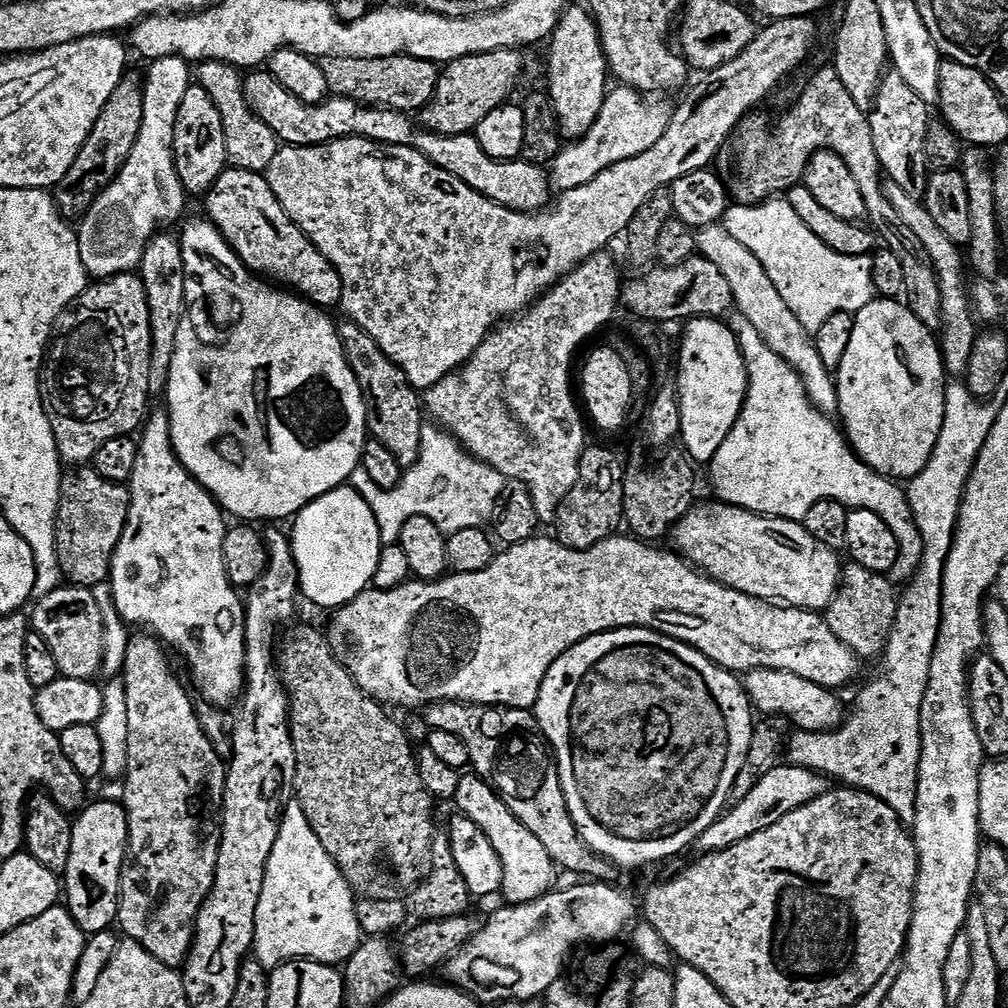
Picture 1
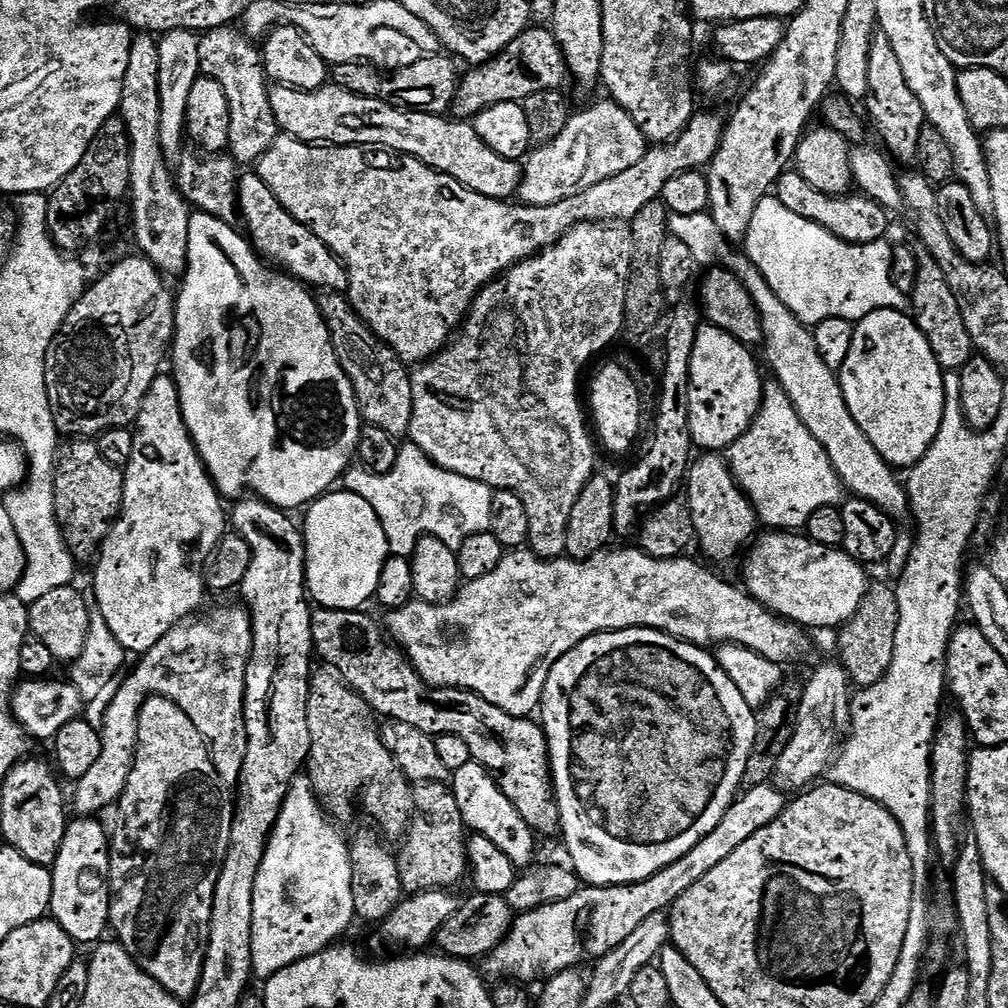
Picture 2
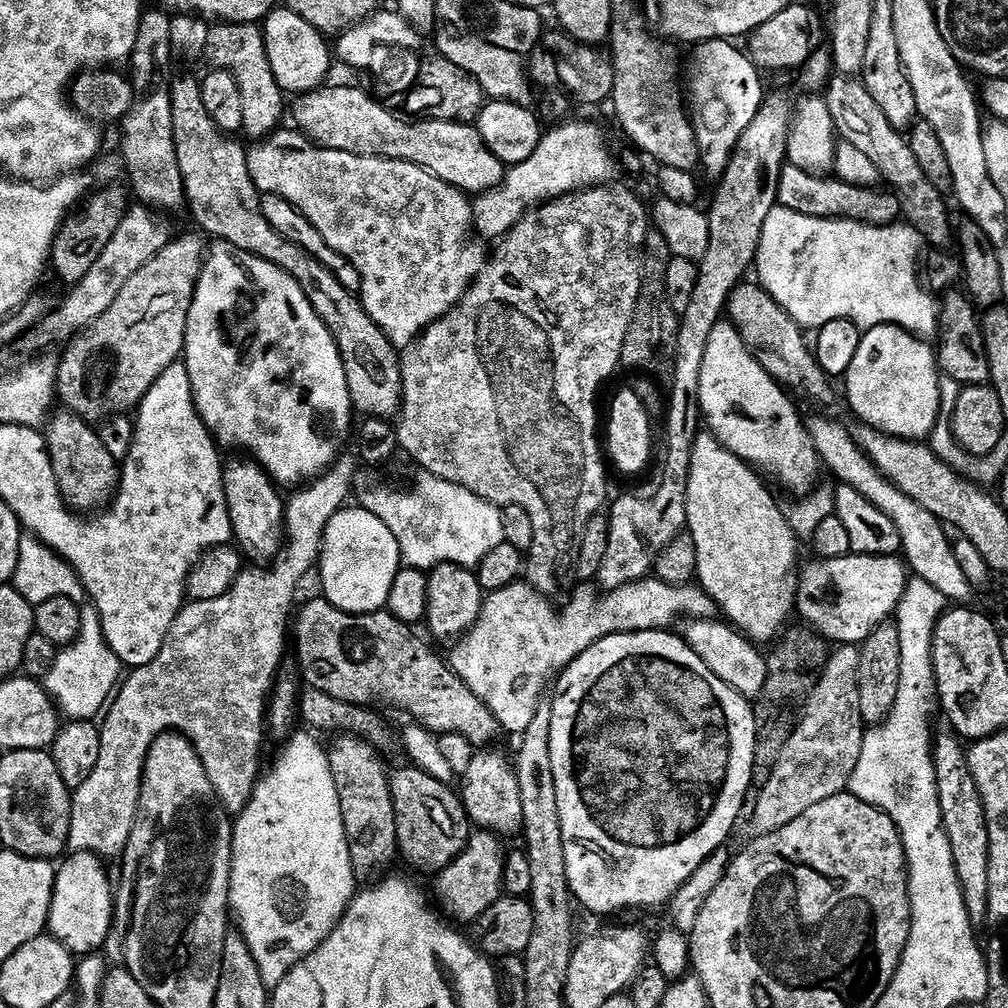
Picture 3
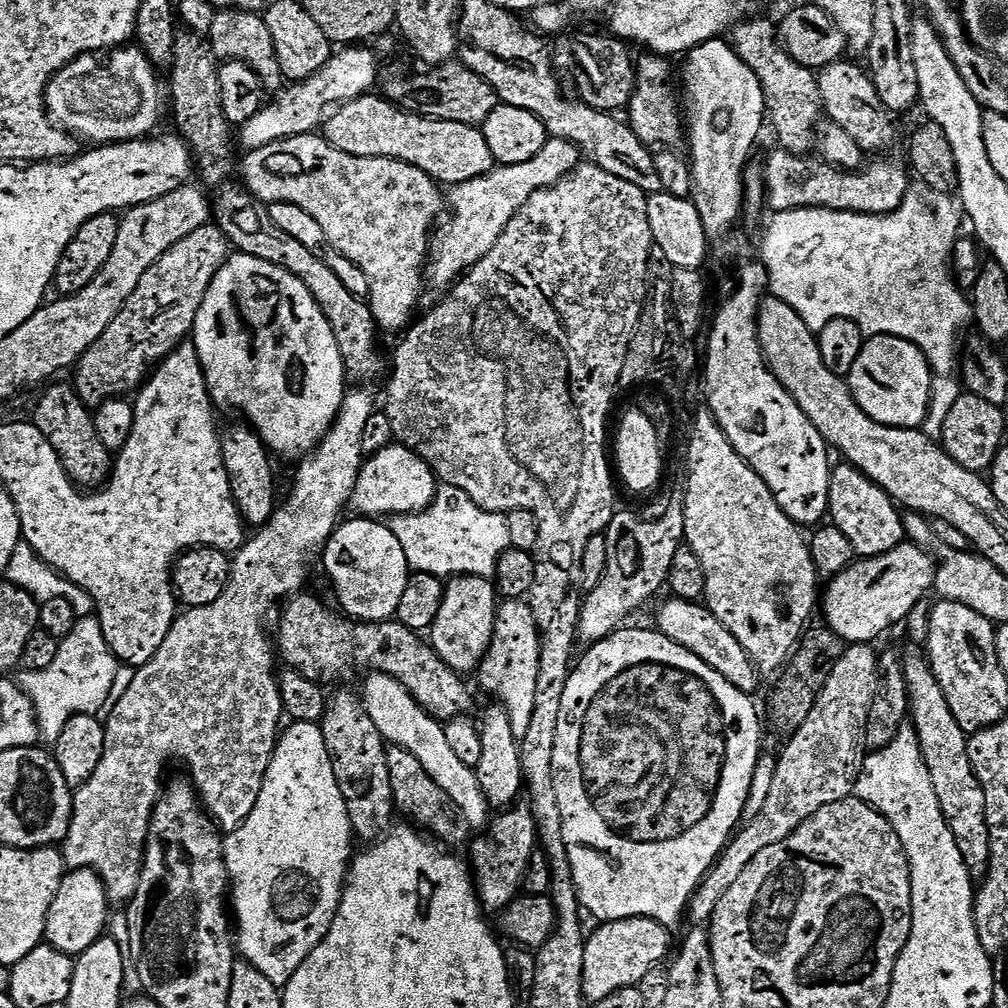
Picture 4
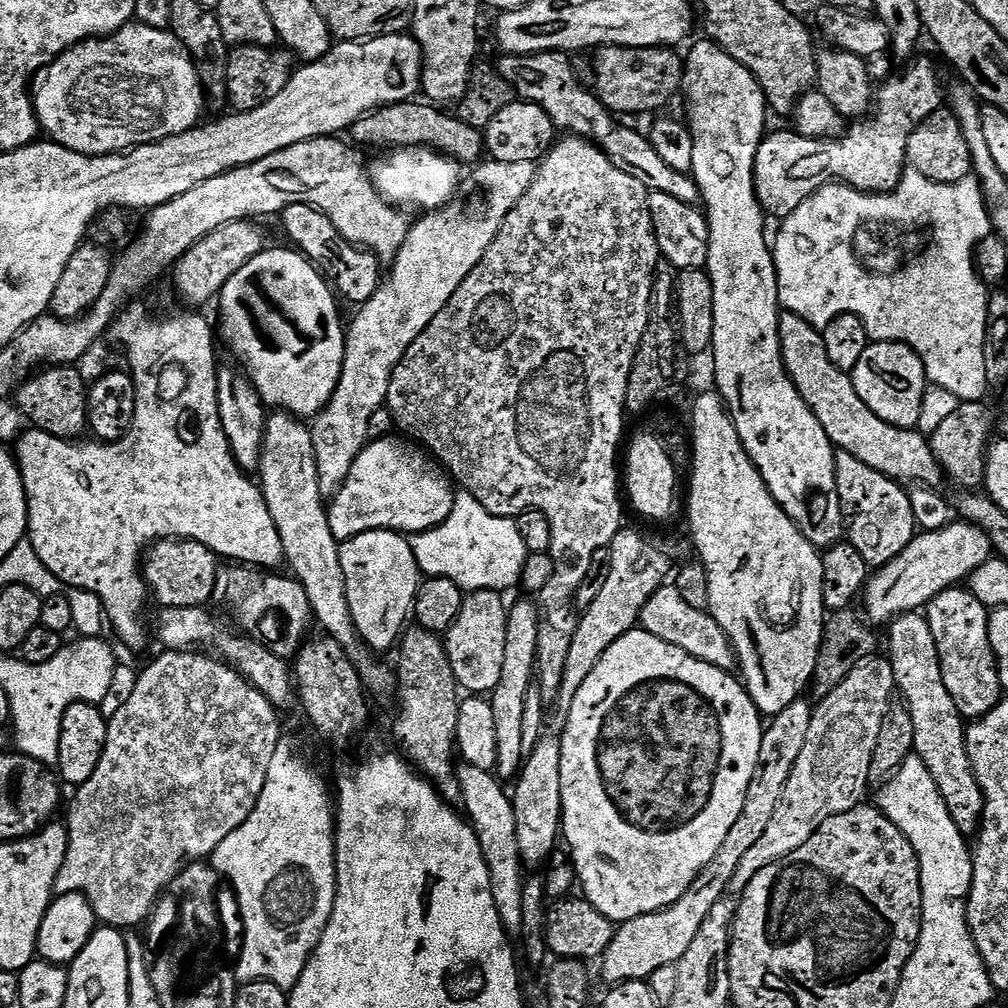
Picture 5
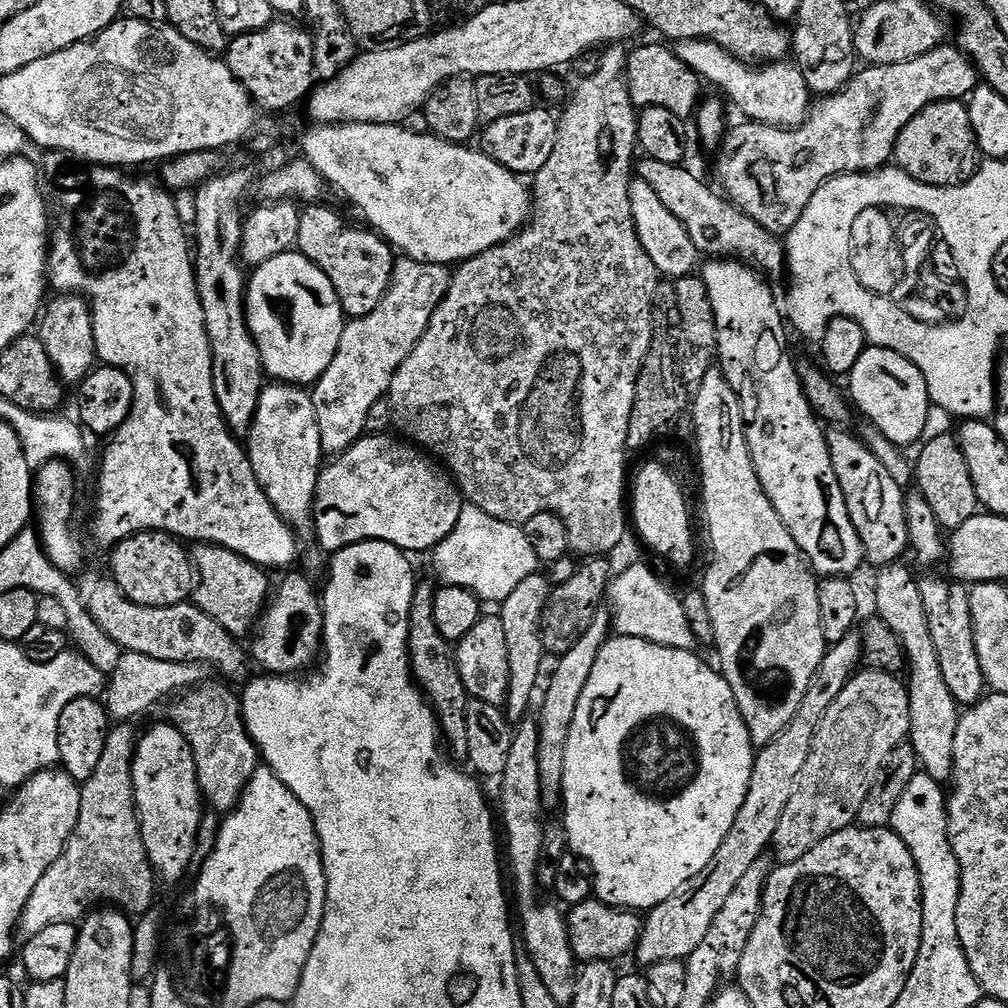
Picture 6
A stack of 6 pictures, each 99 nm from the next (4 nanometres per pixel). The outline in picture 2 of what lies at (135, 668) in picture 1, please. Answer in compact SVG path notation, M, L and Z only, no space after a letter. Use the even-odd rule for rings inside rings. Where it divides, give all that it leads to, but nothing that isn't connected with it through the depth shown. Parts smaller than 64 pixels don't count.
M153 696L144 703L140 711L138 720L138 742L136 743L136 762L130 772L130 778L126 784L124 795L118 801L118 809L124 815L124 837L120 840L120 845L111 849L112 866L110 869L110 887L112 890L112 909L108 912L111 931L117 932L119 943L128 949L128 953L140 963L142 970L158 982L174 998L185 1002L191 1001L196 995L202 978L202 970L206 962L208 953L208 939L212 929L212 911L214 910L214 896L218 890L220 875L226 862L226 854L230 850L232 841L232 822L234 819L234 796L232 796L229 785L224 783L223 778L218 774L218 770L212 761L212 754L208 743L198 734L194 722L186 718L186 714L177 704L169 700L163 700L160 696Z

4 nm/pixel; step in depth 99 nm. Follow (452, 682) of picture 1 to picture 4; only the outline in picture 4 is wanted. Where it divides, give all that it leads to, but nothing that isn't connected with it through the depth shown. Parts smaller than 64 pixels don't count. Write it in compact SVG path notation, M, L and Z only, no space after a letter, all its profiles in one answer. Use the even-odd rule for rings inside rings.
M504 600L496 614L496 629L480 662L480 684L503 704L517 738L526 734L534 711L539 672L540 632L531 606L524 600Z

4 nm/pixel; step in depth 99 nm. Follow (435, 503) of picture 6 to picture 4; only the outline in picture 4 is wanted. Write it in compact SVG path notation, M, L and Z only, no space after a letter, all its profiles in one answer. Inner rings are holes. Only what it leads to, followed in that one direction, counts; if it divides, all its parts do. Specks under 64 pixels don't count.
M399 442L369 455L360 467L356 488L352 491L351 511L364 518L408 516L428 508L436 497L438 477L417 452L410 451Z

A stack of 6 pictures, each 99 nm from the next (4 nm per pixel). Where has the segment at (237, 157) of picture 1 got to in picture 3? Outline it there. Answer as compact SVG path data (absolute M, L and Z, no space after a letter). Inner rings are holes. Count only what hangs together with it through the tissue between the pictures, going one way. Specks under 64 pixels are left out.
M216 22L209 27L204 51L207 63L213 69L229 72L238 82L238 90L242 94L242 132L252 142L260 142L272 135L281 127L280 119L286 116L284 100L286 94L278 86L278 78L274 78L274 70L270 70L270 58L266 58L266 42L264 29L255 24L225 24Z

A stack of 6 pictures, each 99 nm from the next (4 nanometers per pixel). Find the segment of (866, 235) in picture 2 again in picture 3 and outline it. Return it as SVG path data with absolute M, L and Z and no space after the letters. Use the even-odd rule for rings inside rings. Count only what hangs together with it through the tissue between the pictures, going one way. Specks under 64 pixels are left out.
M785 163L784 169L780 172L776 199L779 207L789 208L798 214L806 214L810 218L857 220L860 224L881 228L897 223L901 219L902 213L900 199L891 191L880 191L876 188L850 186L846 182L829 178L827 175L806 174L806 170L798 170L798 166Z

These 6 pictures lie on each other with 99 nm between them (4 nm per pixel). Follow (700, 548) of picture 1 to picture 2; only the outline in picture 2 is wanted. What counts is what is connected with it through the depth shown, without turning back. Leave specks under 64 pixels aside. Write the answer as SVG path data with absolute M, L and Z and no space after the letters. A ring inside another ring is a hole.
M768 530L765 533L747 553L742 584L748 595L777 616L808 630L836 630L847 624L868 594L870 579L864 573L867 572L865 565L840 548L827 548L792 530Z

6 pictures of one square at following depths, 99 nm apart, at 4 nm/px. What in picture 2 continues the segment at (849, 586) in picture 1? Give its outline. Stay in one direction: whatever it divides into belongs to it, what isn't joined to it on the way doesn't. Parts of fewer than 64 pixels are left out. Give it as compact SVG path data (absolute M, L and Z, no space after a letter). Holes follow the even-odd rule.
M873 583L869 587L868 594L856 615L839 629L840 635L840 656L839 663L843 664L848 671L848 679L857 689L863 690L870 688L884 677L890 670L890 662L894 662L894 638L898 634L898 598L896 597L895 587L884 584Z

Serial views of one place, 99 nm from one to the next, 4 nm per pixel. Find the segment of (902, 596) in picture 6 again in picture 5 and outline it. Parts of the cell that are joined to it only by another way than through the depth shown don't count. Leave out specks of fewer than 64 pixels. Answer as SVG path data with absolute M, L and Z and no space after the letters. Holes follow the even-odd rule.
M919 611L906 612L902 616L897 616L887 625L886 631L888 631L886 659L892 665L896 683L895 691L899 699L900 696L904 699L901 700L903 707L907 708L910 722L914 724L914 742L912 743L914 755L922 761L926 770L930 770L930 778L934 778L934 786L938 786L938 794L942 794L942 802L946 802L946 810L950 810L950 818L954 818L958 830L965 834L975 833L980 827L980 817L984 814L984 795L978 786L976 775L972 773L972 763L964 745L965 721L960 711L954 706L954 698L950 698L942 682L934 634L930 634L927 619Z

